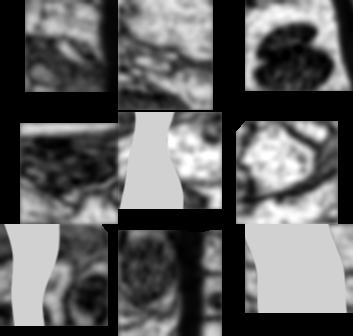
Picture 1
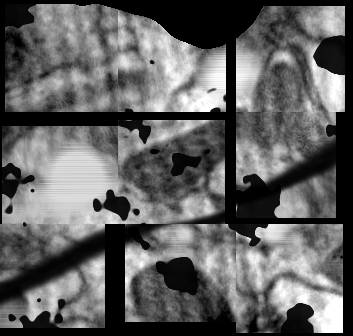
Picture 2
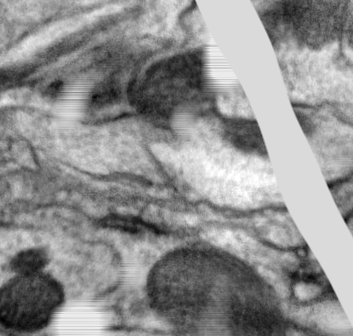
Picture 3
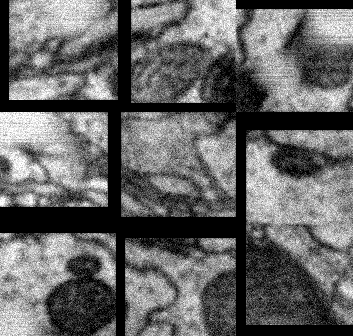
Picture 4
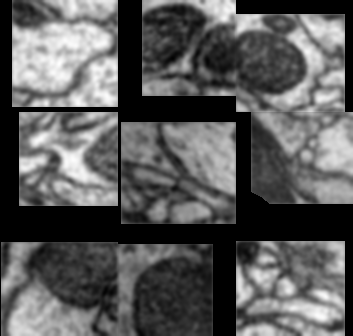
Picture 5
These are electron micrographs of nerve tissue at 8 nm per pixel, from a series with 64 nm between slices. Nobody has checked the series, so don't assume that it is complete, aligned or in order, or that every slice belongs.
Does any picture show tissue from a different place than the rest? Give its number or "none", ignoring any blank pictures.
none

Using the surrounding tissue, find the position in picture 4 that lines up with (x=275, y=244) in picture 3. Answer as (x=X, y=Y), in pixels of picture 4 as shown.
(x=329, y=244)

